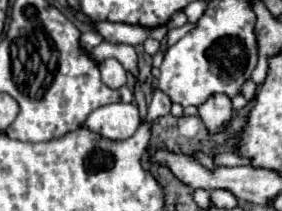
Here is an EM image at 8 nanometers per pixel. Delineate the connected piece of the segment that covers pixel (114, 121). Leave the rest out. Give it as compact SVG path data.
M108 104L96 108L84 122L92 132L110 140L130 138L130 104Z

